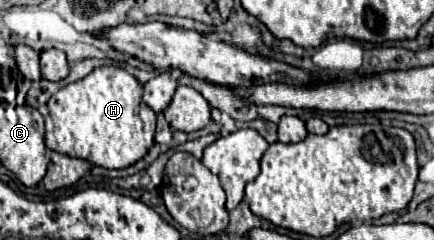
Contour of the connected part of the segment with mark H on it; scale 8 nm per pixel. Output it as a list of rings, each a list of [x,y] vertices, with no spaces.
[[[100,66],[94,68],[86,78],[72,82],[58,90],[38,111],[44,117],[45,144],[48,150],[88,160],[102,168],[128,168],[142,160],[148,150],[154,146],[156,130],[156,112],[142,100],[142,84],[118,66]]]

